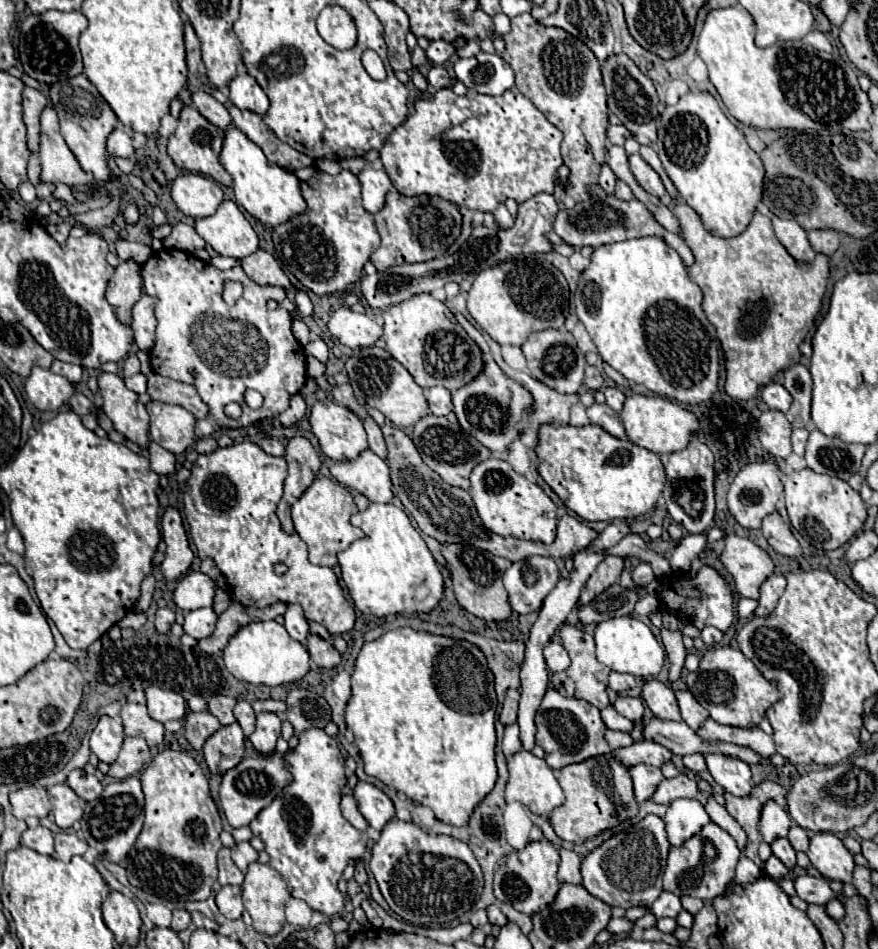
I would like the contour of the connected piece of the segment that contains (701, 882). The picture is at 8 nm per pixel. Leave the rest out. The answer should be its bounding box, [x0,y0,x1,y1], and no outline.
[664,822,740,898]

